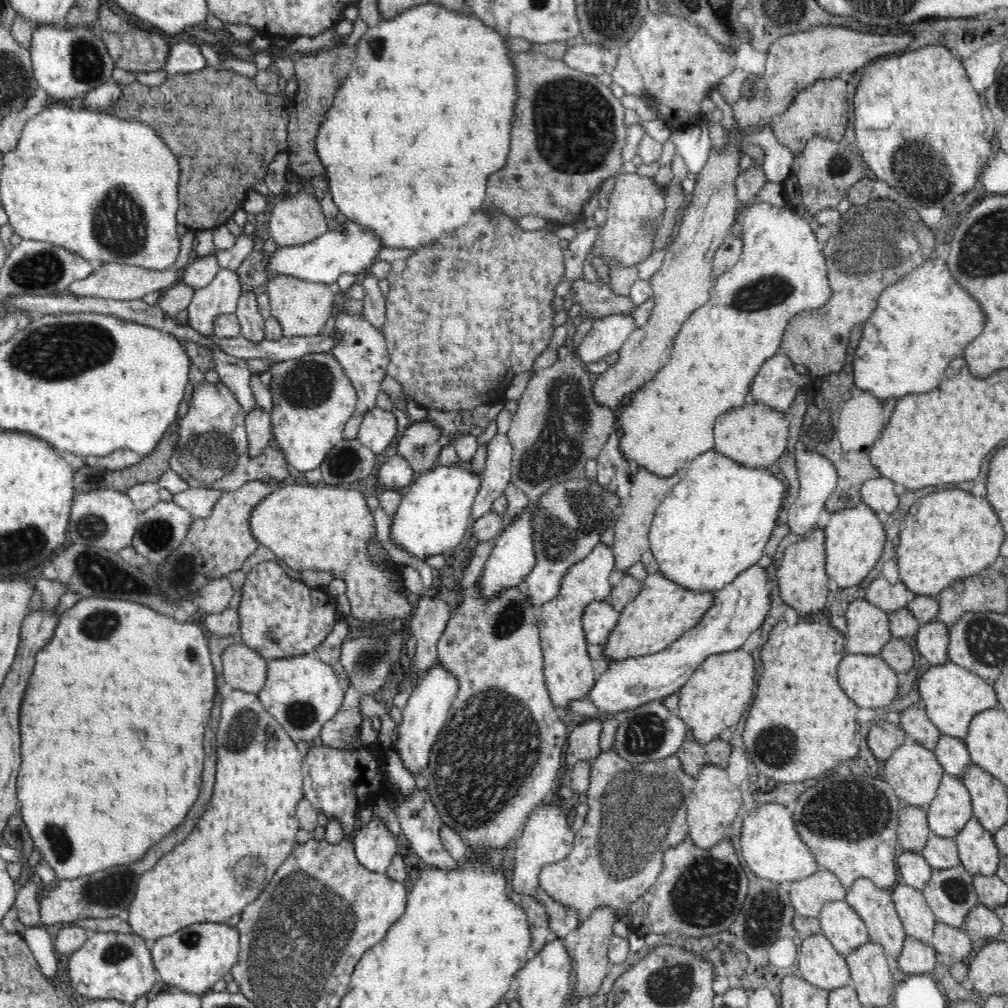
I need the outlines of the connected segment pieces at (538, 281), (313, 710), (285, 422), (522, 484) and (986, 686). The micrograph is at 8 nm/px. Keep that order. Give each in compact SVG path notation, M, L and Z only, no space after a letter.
M498 207L490 210L483 208L474 213L465 225L443 234L432 244L414 248L415 252L406 260L392 262L392 269L387 274L389 292L386 297L385 323L382 328L387 344L390 364L387 374L397 380L406 396L427 408L447 412L474 409L478 405L495 403L503 398L511 380L519 372L532 370L532 364L547 349L554 329L553 319L557 315L552 310L551 301L554 289L566 279L564 274L564 248L558 244L558 237L545 230L528 231L517 225L515 219L500 211Z
M313 652L297 657L269 659L266 680L257 697L286 731L286 735L298 744L312 742L319 736L322 725L337 713L344 693L345 688L340 685L332 667L320 661Z
M310 353L298 360L271 361L270 412L274 440L287 464L300 472L318 468L328 451L342 440L346 421L352 416L357 394L342 365L330 353Z
M575 352L575 356L570 354L552 366L536 371L517 400L517 410L512 414L507 432L513 446L511 484L524 492L532 503L538 502L540 496L548 494L550 489L566 480L582 480L587 460L597 460L600 449L608 440L607 436L617 429L618 411L600 406L594 400L592 378Z
M952 661L931 665L919 677L917 684L920 704L942 735L963 740L967 736L970 721L974 716L999 704L992 683L986 682L982 677Z

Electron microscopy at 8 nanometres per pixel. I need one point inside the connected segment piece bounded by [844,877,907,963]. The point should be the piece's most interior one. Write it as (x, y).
(874, 904)

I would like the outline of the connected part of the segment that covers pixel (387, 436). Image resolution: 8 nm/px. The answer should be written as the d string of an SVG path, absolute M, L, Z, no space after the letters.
M380 407L370 409L362 418L357 439L374 451L376 455L384 456L392 452L390 441L396 436L396 417L390 411Z

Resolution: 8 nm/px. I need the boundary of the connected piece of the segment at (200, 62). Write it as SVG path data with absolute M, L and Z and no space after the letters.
M174 44L170 48L170 54L168 54L163 70L166 70L169 76L174 76L178 73L195 73L206 66L206 60L196 46Z

